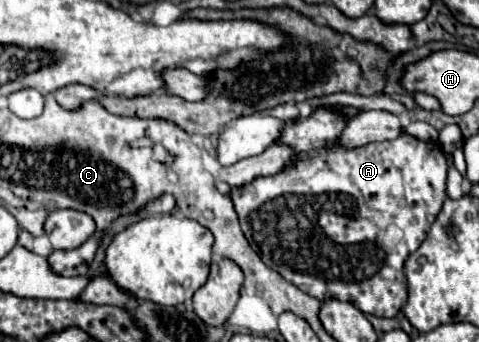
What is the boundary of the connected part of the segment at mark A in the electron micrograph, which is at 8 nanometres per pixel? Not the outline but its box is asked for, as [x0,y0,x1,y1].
[231,109,447,317]

